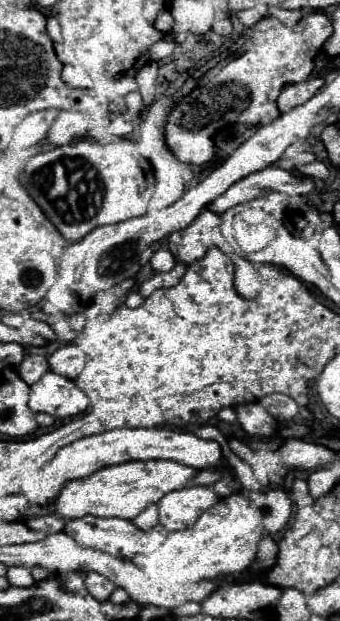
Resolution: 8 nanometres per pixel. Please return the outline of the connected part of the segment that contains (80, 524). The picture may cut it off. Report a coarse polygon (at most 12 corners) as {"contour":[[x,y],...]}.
{"contour":[[92,515],[68,519],[64,531],[84,547],[130,559],[168,537],[162,525]]}

